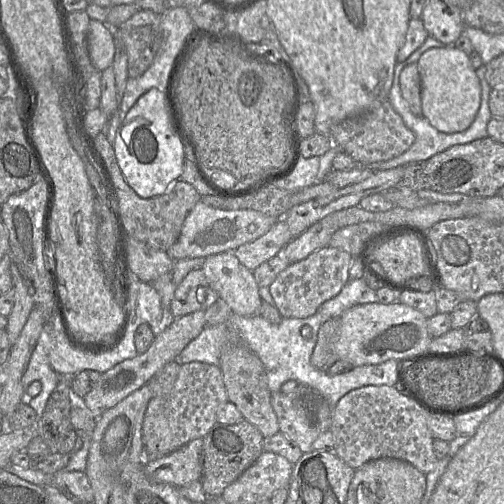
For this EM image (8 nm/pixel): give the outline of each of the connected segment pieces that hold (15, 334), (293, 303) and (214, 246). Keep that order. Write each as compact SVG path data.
M14 262L10 263L9 271L12 277L12 287L15 291L15 302L11 313L7 317L6 331L12 347L16 343L30 312L34 308L34 301Z
M326 246L305 259L291 263L268 287L274 306L283 318L306 318L317 312L325 301L339 294L349 281L353 256L339 248Z
M199 200L187 215L179 238L166 253L171 259L179 260L206 258L221 252L234 252L239 246L252 242L267 233L277 222L277 218L252 209L218 209Z

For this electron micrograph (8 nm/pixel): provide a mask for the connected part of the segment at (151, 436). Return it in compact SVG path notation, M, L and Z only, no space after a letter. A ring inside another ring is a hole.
M195 361L181 364L171 393L152 397L148 403L142 426L144 461L148 456L154 460L194 439L203 439L217 423L218 406L228 401L220 366Z

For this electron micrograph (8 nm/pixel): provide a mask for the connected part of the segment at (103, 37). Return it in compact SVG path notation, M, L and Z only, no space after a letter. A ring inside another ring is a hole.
M90 20L88 51L95 69L104 71L113 65L115 44L110 28L98 20Z

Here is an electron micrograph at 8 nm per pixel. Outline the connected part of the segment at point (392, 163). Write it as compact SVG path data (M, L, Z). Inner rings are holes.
M428 36L420 48L418 48L414 53L412 53L406 60L404 60L402 62L397 62L395 69L394 69L394 78L393 78L393 84L392 84L392 87L391 87L391 90L389 93L389 102L391 103L394 110L401 116L406 127L409 130L411 130L413 132L413 134L415 135L415 141L412 144L412 146L407 151L405 151L403 154L401 154L400 156L395 157L391 160L376 162L376 163L368 164L367 166L361 166L361 167L368 167L373 170L394 169L398 166L405 166L410 163L417 163L417 162L427 160L430 157L434 156L435 154L443 152L454 145L466 144L466 143L470 143L470 142L477 140L477 139L482 139L482 138L488 137L487 124L488 124L489 120L493 117L490 112L489 104L488 104L489 95L490 95L492 87L490 87L490 85L488 84L488 82L485 79L484 65L481 66L479 69L475 70L476 74L479 78L480 85L481 85L481 104L480 104L480 107L477 112L475 120L473 121L471 126L463 132L447 134L447 133L443 133L443 132L438 131L424 117L415 116L411 112L411 110L408 106L408 103L402 97L402 93L400 90L400 74L401 74L402 70L406 66L416 63L418 61L418 59L420 58L420 56L426 50L431 49L431 48L442 48L444 46L446 46L446 45L443 44L442 42L438 41L437 39L435 39L431 36Z

